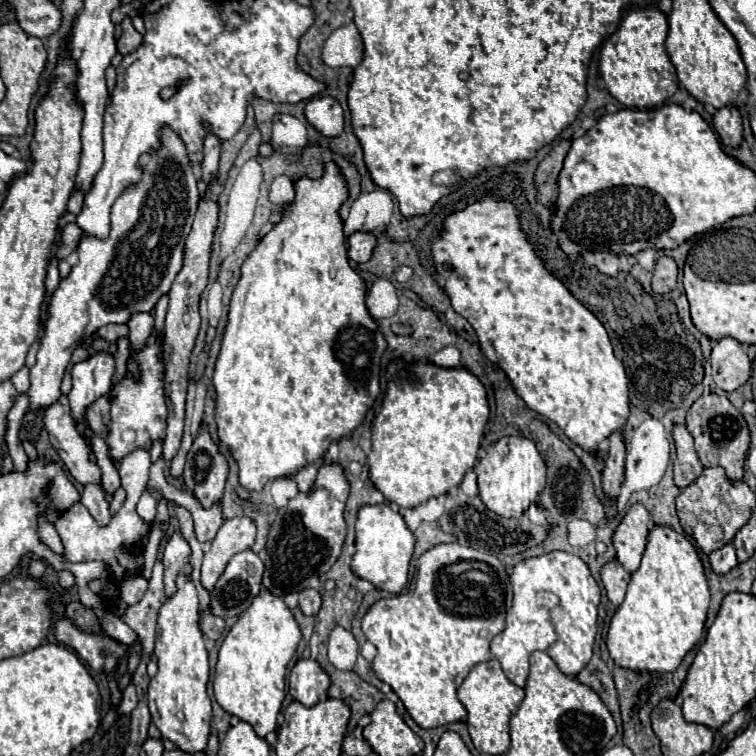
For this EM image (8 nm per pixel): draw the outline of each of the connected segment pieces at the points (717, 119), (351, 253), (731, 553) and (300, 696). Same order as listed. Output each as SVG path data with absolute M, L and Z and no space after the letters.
M734 105L724 107L724 109L716 109L712 123L716 127L716 133L722 137L722 141L726 145L732 145L732 147L740 145L740 141L742 141L742 117Z
M356 231L348 237L348 257L356 263L366 263L370 259L370 241L364 241L364 233Z
M726 543L724 547L710 553L710 565L716 573L728 573L732 567L736 567L736 549L732 543Z
M298 659L290 671L290 695L306 707L316 705L330 687L328 673L314 659Z

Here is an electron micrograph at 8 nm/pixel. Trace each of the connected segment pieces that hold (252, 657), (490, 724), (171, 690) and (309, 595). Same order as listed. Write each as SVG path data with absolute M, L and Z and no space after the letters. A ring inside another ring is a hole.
M262 589L226 635L214 671L214 697L224 711L250 723L264 737L276 729L286 691L286 669L302 639L298 623L282 597Z
M490 659L486 663L478 663L464 683L458 687L458 699L468 711L468 733L472 737L474 747L480 753L490 753L490 755L502 755L510 747L510 735L508 735L508 721L510 717L518 711L522 699L524 699L524 689L508 681L504 675L498 659Z
M178 575L176 593L166 599L158 613L156 625L156 659L158 673L148 685L148 705L152 721L160 729L164 739L176 743L182 751L204 751L210 735L212 707L206 695L206 683L210 677L208 651L200 629L200 605L194 583L186 575ZM176 711L184 713L184 721L176 719Z
M310 587L300 591L300 609L304 615L316 615L316 611L320 609L320 593Z

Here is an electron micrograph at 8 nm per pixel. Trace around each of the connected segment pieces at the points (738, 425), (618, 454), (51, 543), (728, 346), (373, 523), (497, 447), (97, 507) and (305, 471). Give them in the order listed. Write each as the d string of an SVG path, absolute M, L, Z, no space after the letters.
M704 393L700 399L696 399L686 415L686 427L694 437L696 453L704 467L720 465L726 469L730 479L742 479L750 435L742 413L726 397L718 397L716 393Z
M614 431L610 437L610 449L604 457L604 471L602 471L602 485L604 493L610 497L618 497L620 485L624 481L624 437L620 431Z
M40 519L40 541L42 541L42 543L46 543L46 545L56 553L56 555L64 557L62 541L60 541L60 537L56 535L54 525L52 525L52 523L48 523L48 521L44 521L44 519Z
M722 337L712 347L712 377L724 391L734 391L750 379L750 359L734 337Z
M388 503L364 505L360 507L356 521L356 553L352 557L352 571L384 591L400 593L408 583L408 567L414 551L414 541L416 537L408 529L404 517Z
M502 437L500 441L492 443L486 457L474 465L474 473L478 475L478 491L484 505L502 517L514 519L522 517L546 483L544 459L540 457L534 441L526 437Z
M96 485L84 487L80 503L90 511L90 515L94 517L94 521L98 525L108 525L110 523L110 517L112 517L110 515L110 505L104 499L104 493L102 493L100 487L96 487Z
M310 463L310 465L302 467L300 471L296 471L294 479L298 483L298 489L300 491L310 491L312 489L312 483L316 479L316 473L318 473L318 465L316 463Z

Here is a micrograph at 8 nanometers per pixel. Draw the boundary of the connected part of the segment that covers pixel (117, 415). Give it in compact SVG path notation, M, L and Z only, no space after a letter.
M152 331L146 339L144 347L130 353L130 359L138 365L138 375L126 371L126 375L110 387L108 401L110 401L110 421L108 431L104 435L112 461L118 465L122 459L136 451L146 449L150 451L152 443L164 439L166 427L166 399L164 399L164 377L166 377L166 363L164 363L164 333Z

